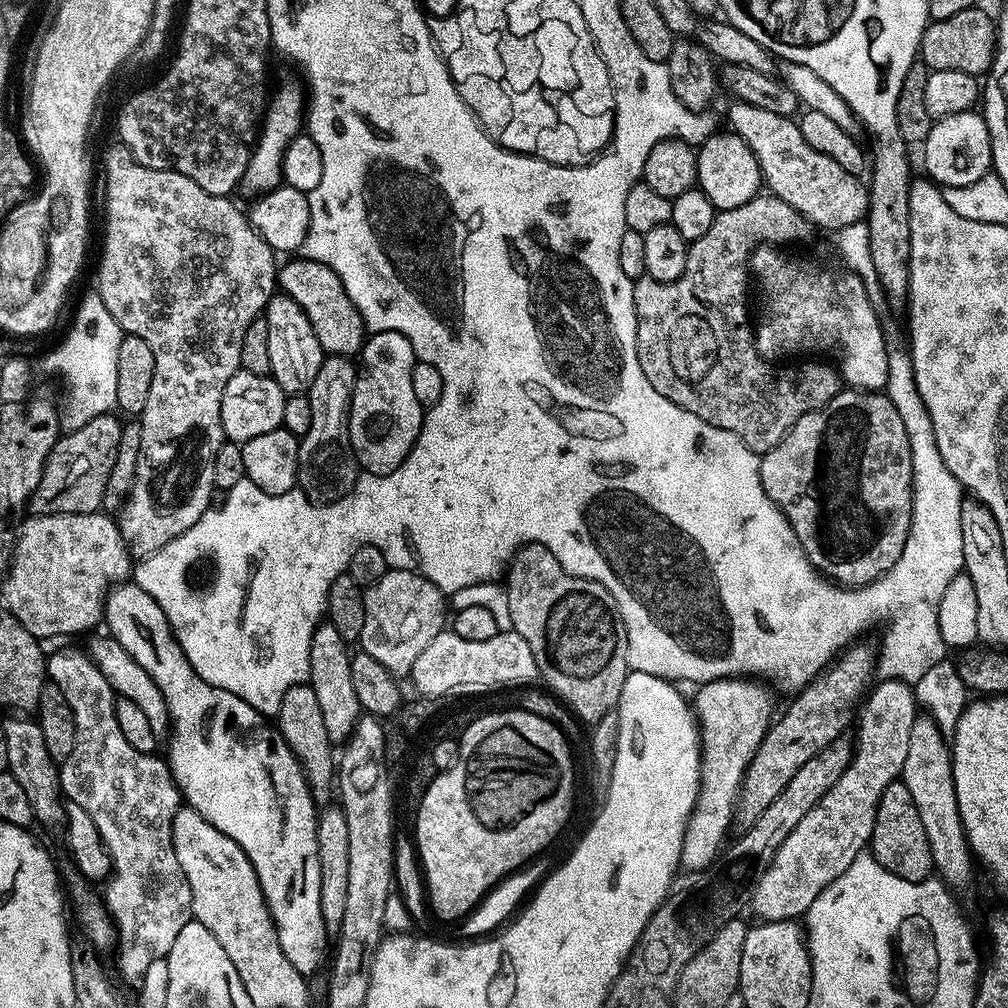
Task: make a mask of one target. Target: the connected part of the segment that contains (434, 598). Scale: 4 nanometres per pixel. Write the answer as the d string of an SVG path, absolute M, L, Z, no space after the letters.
M401 568L389 570L377 584L371 584L365 591L366 622L362 622L359 647L366 654L370 654L374 662L382 662L382 666L386 666L386 670L390 670L392 676L411 677L414 662L418 662L418 654L422 654L422 650L426 650L426 646L430 646L430 642L434 642L434 638L438 638L438 634L445 631L444 600L446 600L445 593L434 587L426 577Z

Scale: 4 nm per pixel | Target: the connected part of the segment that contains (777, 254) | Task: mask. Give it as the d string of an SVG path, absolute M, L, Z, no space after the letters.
M761 246L752 254L750 261L750 276L754 281L754 288L760 291L760 313L754 316L754 343L756 351L769 362L784 360L787 356L804 356L808 358L827 358L838 369L841 381L849 389L861 392L880 392L888 382L888 359L886 358L886 346L882 338L882 326L880 319L876 316L874 306L866 294L866 286L852 272L843 266L831 268L828 264L819 264L816 260L811 260L808 256L791 256L791 251L780 246Z

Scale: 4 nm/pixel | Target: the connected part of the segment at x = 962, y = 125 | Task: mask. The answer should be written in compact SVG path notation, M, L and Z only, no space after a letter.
M979 111L963 112L941 116L935 121L930 134L924 139L924 168L937 185L957 188L970 186L978 178L989 175L992 167L990 134Z

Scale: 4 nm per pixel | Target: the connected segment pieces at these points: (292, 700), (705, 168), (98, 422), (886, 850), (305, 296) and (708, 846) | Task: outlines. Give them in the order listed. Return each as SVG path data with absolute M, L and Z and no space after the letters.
M311 683L290 686L290 690L282 694L282 702L274 709L274 716L276 716L274 727L286 742L286 746L290 746L290 750L298 758L304 777L308 780L308 786L312 789L313 800L324 802L328 791L331 788L333 791L338 764L334 759L334 752L332 756L334 742L326 734L326 722L322 718L322 709L318 706L318 698Z
M717 130L710 138L706 138L703 144L699 145L696 153L696 182L701 192L706 194L706 198L719 211L734 210L738 206L746 206L762 188L762 177L760 167L746 142L731 130Z
M115 415L99 416L86 426L73 432L65 431L50 450L46 466L42 470L42 478L32 491L28 500L27 511L34 516L49 516L50 514L86 514L101 511L106 482L110 482L110 470L114 470L114 458L118 458L118 442L120 441L121 421L116 421Z
M903 782L886 786L882 802L878 802L878 814L874 818L874 830L870 841L870 855L887 872L911 884L927 881L933 875L930 842L926 842L926 830L922 830L914 798L910 798L910 790L906 790Z
M292 258L289 264L281 263L278 268L278 288L283 295L289 296L302 308L306 314L306 318L310 318L310 326L314 326L314 334L318 338L318 342L324 347L325 353L333 356L355 357L363 349L366 339L366 325L362 314L354 306L354 302L350 298L350 294L346 294L344 283L338 278L338 274L334 274L334 270L330 270L330 266L319 264L307 258Z
M733 678L712 680L695 689L694 715L700 726L700 793L684 836L682 864L685 869L711 869L725 847L724 835L734 824L744 771L762 746L774 716L772 707L776 700L764 684L767 683L756 678Z

